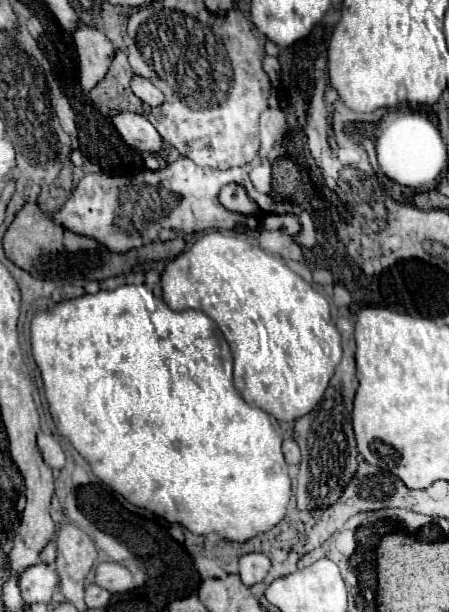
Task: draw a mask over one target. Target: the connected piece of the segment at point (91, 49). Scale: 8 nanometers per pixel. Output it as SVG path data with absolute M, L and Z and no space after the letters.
M81 25L75 31L73 39L79 53L81 87L91 89L99 79L105 77L115 57L115 45L107 39L103 31L95 27L87 27L87 25Z

